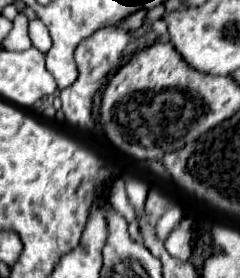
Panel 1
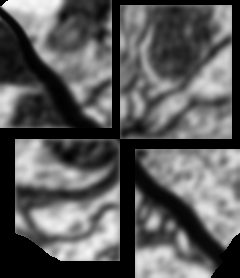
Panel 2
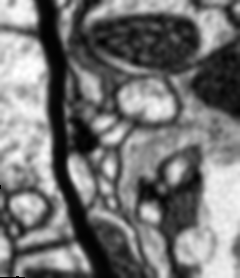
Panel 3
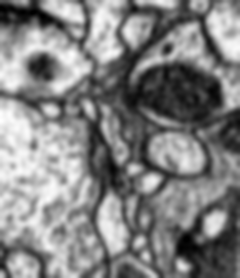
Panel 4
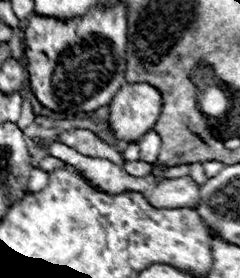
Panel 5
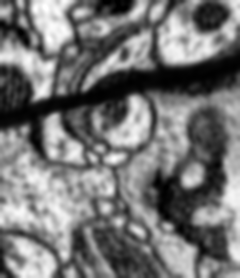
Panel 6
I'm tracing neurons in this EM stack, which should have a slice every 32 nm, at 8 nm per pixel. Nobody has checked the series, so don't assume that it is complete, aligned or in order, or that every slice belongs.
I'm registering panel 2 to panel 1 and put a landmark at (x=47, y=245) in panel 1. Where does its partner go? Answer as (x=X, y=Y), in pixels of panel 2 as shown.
(x=218, y=124)

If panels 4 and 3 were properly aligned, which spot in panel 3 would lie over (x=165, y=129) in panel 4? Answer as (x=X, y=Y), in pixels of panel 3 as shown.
(x=128, y=77)

